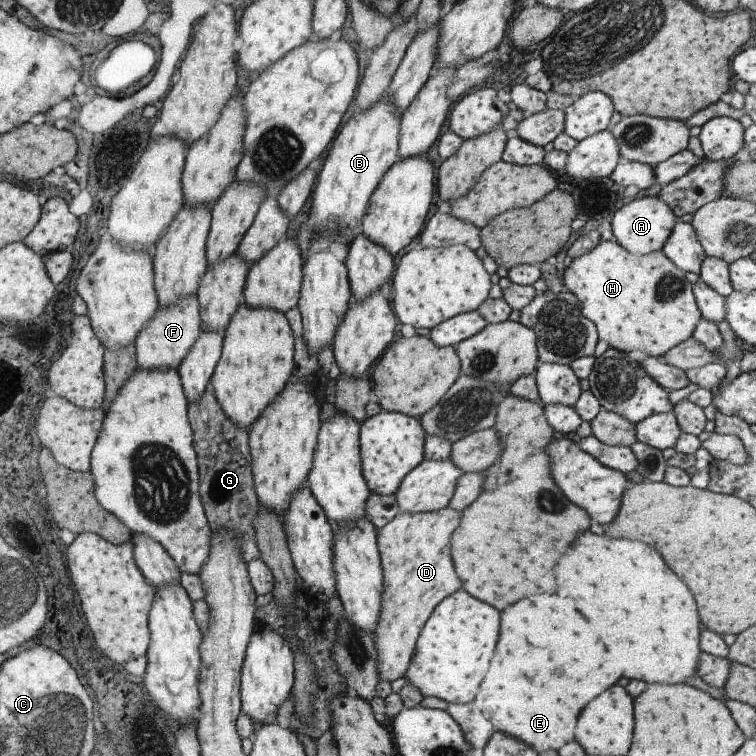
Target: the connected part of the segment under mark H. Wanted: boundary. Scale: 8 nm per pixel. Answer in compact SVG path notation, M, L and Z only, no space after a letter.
M615 240L602 241L590 252L574 258L565 270L563 281L567 290L580 301L581 314L596 324L599 339L606 340L612 348L626 354L640 350L649 357L665 355L692 337L702 318L693 293L693 284L663 251L636 255L622 248Z

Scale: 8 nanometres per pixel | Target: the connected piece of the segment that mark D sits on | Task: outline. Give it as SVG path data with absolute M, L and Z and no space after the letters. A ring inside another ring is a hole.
M450 507L422 514L398 513L380 529L378 545L383 562L383 604L373 639L378 653L380 680L405 677L416 643L434 608L462 588L450 556L450 536L462 514Z

